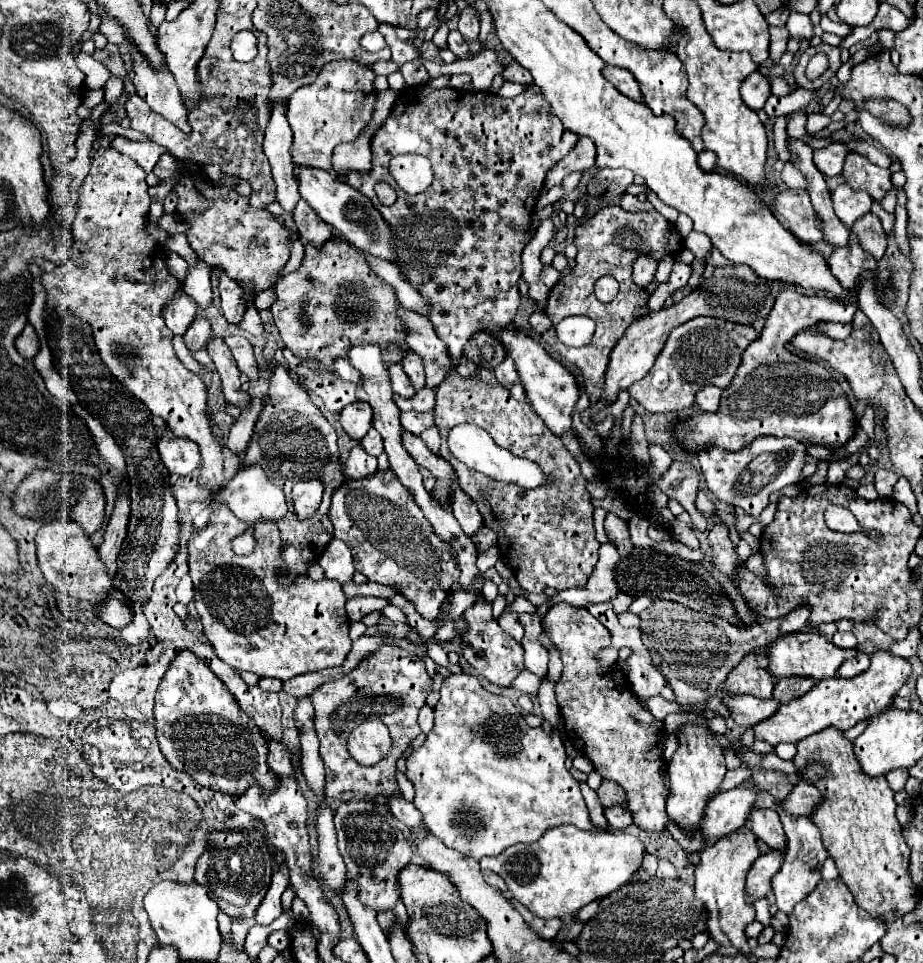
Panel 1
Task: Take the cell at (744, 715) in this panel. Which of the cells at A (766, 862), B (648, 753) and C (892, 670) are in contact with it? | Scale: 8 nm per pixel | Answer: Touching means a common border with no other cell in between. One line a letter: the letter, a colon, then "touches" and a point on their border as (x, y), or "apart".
A: apart
B: apart
C: touches (768, 717)

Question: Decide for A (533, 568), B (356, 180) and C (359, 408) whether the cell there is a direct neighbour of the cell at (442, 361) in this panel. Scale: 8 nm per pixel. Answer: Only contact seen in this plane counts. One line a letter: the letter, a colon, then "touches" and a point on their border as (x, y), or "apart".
A: touches (441, 380)
B: touches (442, 340)
C: apart

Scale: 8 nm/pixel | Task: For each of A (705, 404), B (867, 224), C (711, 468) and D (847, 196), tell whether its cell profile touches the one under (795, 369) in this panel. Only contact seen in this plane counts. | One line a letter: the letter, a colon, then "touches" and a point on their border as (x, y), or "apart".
A: touches (718, 406)
B: apart
C: touches (752, 442)
D: apart

